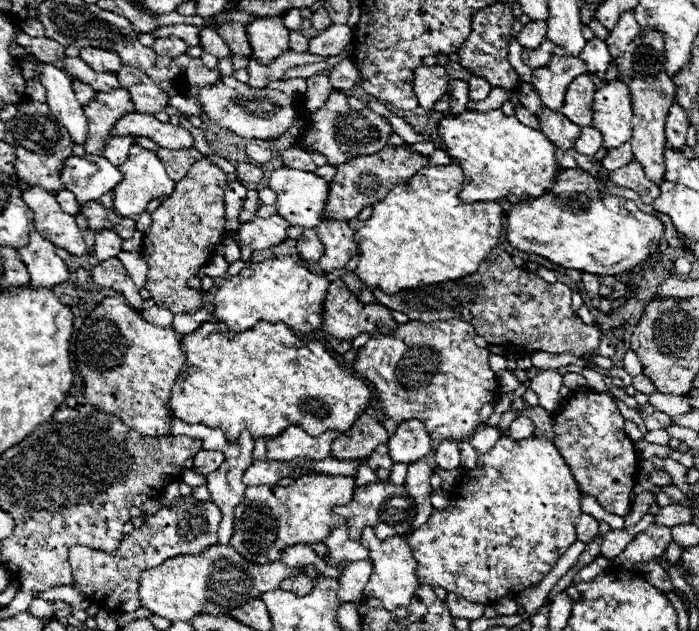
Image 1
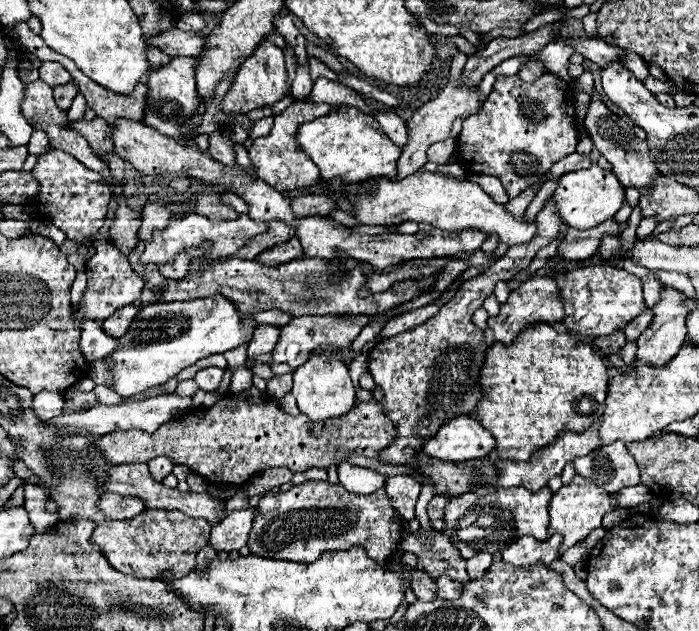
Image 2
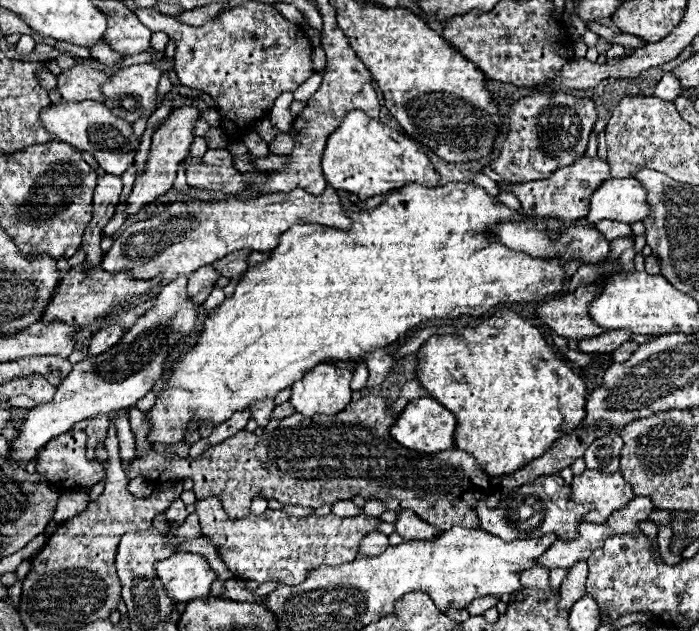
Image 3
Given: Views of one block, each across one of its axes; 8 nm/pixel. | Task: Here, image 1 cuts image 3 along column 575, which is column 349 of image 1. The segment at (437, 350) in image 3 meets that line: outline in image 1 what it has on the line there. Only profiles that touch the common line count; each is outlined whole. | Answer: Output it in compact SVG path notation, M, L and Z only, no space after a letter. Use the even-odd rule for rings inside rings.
M204 322L196 332L182 336L182 348L186 350L184 380L174 382L170 396L174 416L190 424L220 428L230 440L238 440L242 430L252 432L254 440L274 438L292 424L298 424L312 436L328 430L346 432L374 398L374 388L340 366L322 342L300 338L284 324L258 322L246 332L230 332L224 324Z

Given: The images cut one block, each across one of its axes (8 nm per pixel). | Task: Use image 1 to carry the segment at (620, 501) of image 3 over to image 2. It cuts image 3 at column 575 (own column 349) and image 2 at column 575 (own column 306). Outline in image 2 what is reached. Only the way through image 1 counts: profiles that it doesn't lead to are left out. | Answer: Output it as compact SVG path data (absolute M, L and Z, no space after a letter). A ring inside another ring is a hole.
M574 476L570 484L564 484L558 492L554 492L552 500L550 500L550 528L548 534L556 534L560 532L564 536L564 542L560 546L560 554L566 552L568 548L576 546L580 540L584 540L594 528L602 526L602 518L604 514L612 512L618 508L618 498L614 494L604 492L602 488L598 488L596 484L592 484L592 480L584 478L584 476Z

